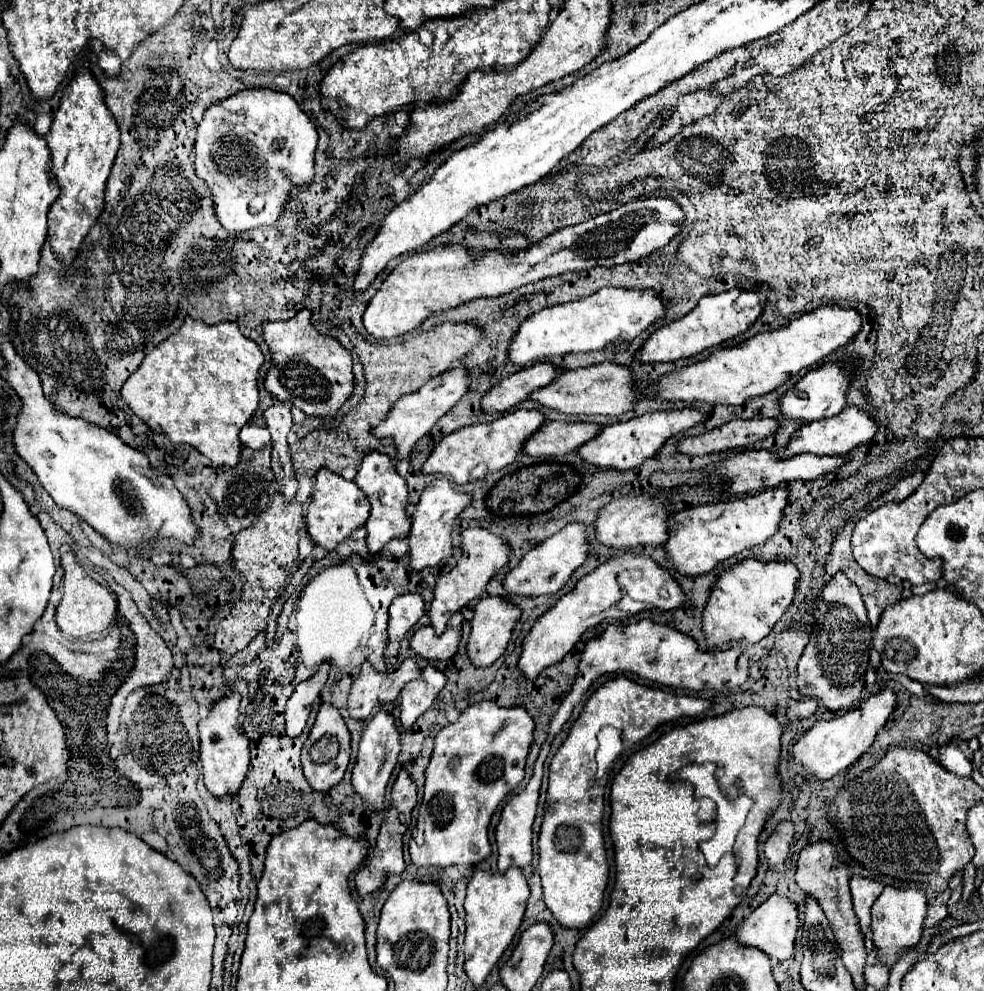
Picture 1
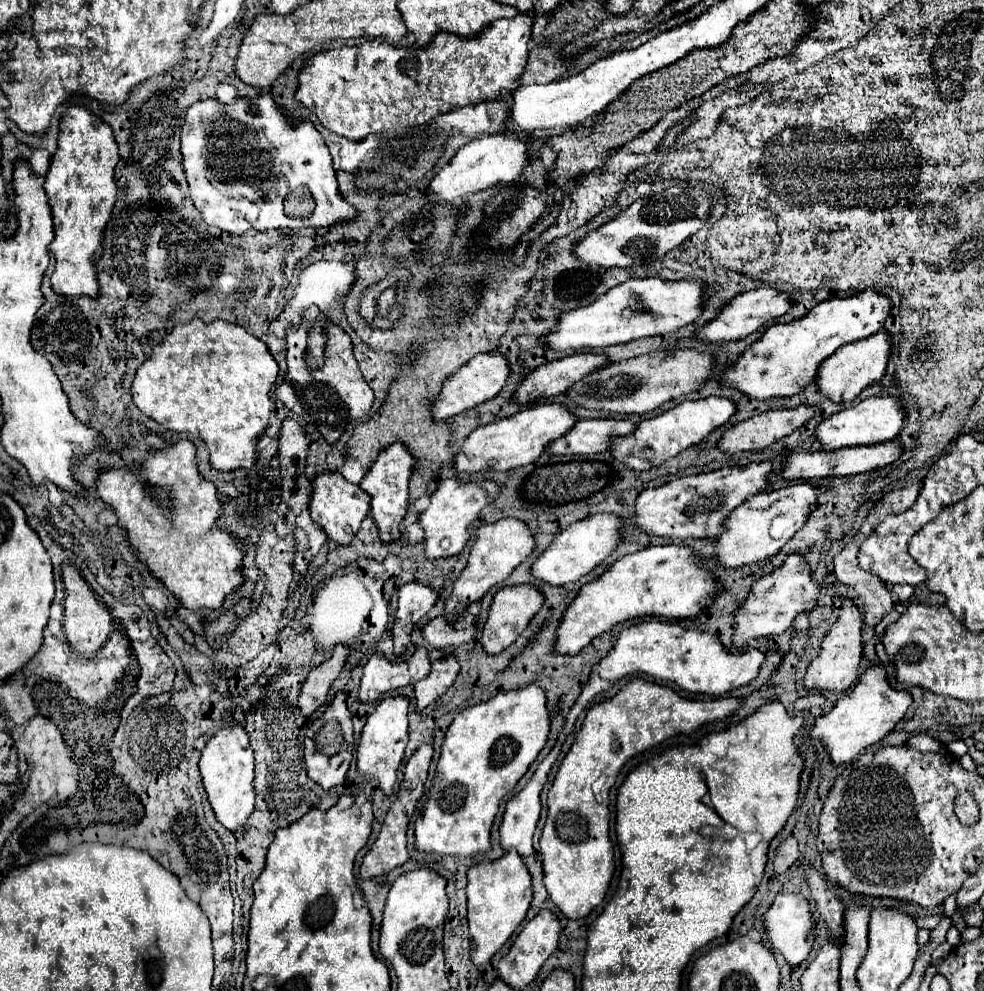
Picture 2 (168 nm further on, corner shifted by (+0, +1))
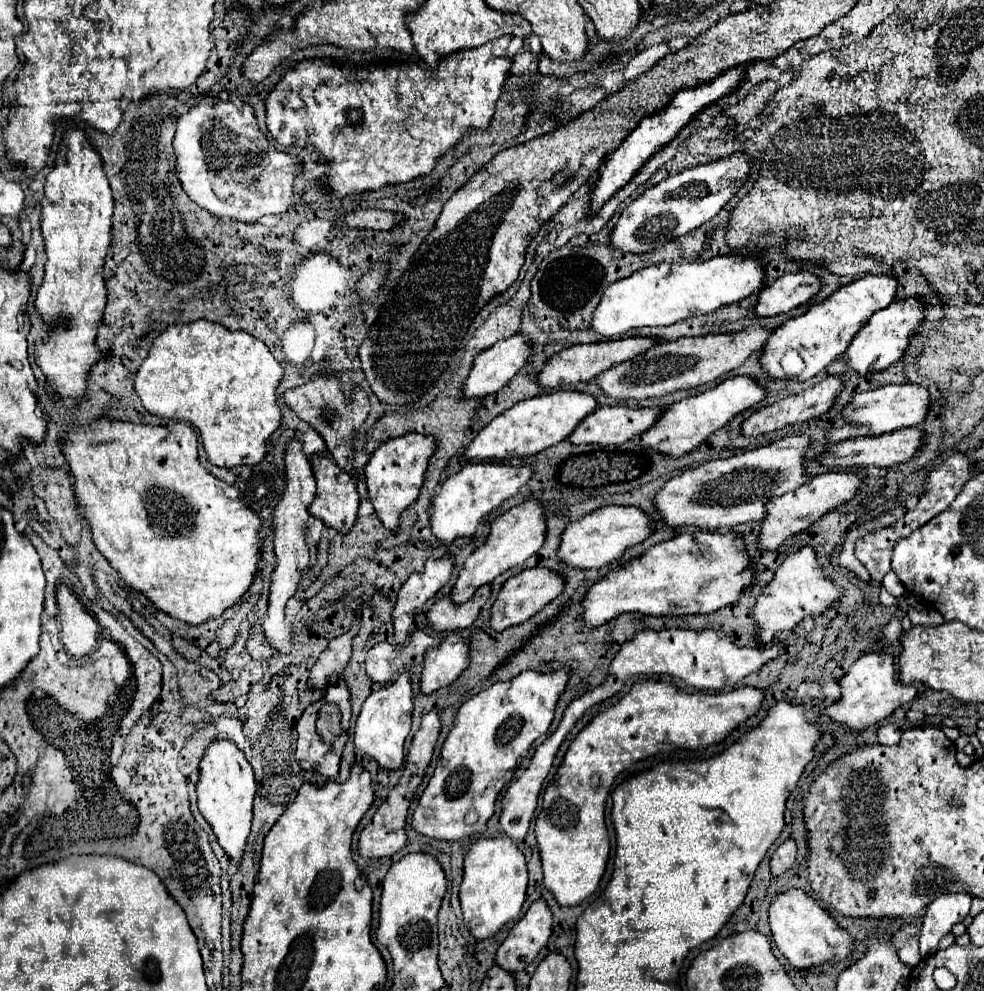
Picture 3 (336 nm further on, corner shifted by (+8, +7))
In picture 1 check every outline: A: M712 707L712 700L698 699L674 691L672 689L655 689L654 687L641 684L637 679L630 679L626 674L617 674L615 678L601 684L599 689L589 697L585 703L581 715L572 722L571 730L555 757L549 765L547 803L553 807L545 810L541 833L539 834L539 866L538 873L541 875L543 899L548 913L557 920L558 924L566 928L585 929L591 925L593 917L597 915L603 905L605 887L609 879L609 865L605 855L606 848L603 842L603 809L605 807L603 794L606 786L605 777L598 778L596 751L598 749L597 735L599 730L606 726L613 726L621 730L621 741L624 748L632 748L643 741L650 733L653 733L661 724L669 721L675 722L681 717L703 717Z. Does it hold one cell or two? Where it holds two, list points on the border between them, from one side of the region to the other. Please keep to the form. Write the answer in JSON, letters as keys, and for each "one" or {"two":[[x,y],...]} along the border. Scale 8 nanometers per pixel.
{"A":"one"}

